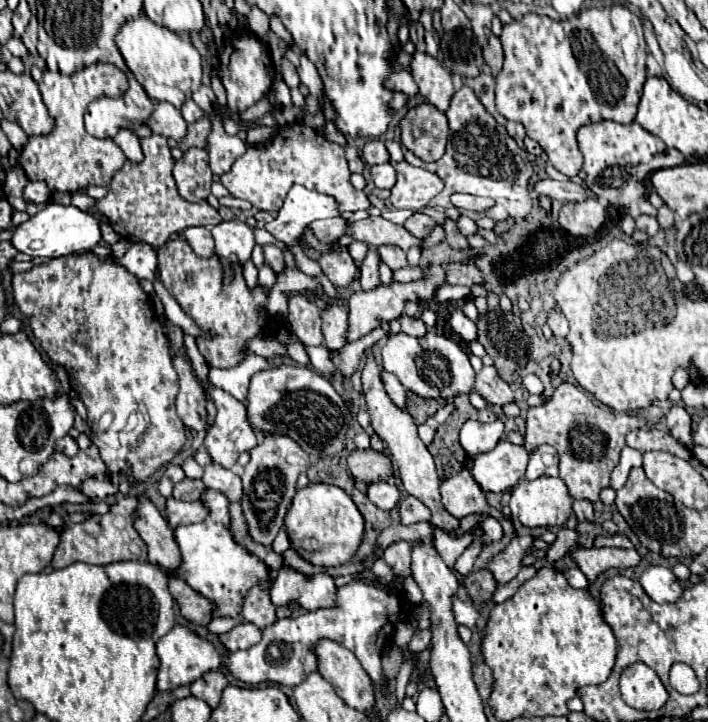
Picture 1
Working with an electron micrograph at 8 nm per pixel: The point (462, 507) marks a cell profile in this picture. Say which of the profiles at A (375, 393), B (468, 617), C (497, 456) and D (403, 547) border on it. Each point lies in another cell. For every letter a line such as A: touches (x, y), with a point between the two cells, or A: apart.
A: touches (443, 504)
B: apart
C: touches (476, 483)
D: apart

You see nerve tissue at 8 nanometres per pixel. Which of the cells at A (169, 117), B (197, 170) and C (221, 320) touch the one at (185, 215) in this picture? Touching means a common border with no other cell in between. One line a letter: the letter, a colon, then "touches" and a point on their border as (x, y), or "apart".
A: touches (160, 135)
B: touches (177, 188)
C: touches (165, 242)

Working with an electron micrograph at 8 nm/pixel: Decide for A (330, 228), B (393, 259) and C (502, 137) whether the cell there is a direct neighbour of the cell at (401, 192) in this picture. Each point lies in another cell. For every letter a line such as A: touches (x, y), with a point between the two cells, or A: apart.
A: apart
B: apart
C: touches (429, 171)

